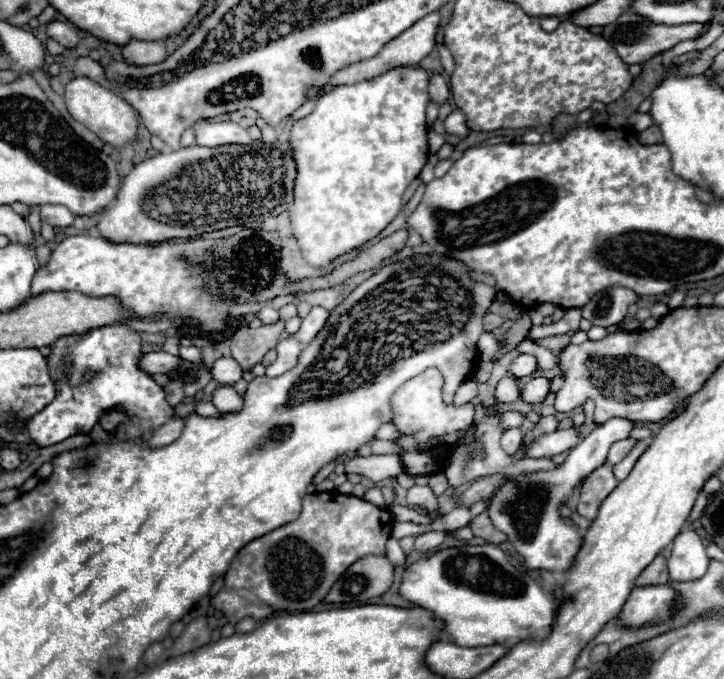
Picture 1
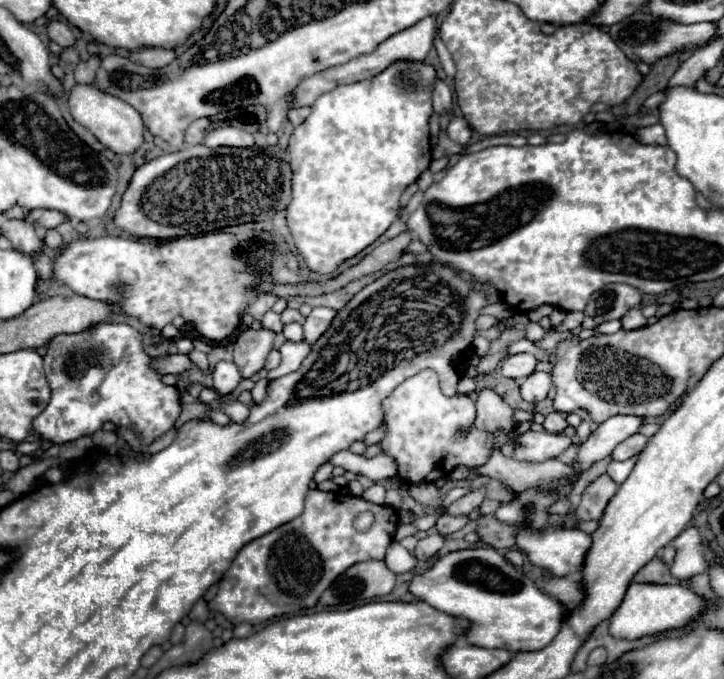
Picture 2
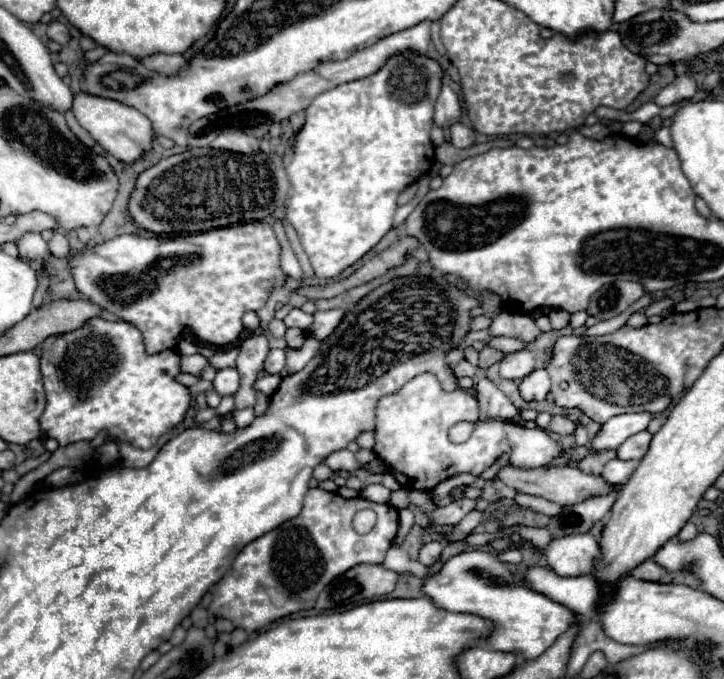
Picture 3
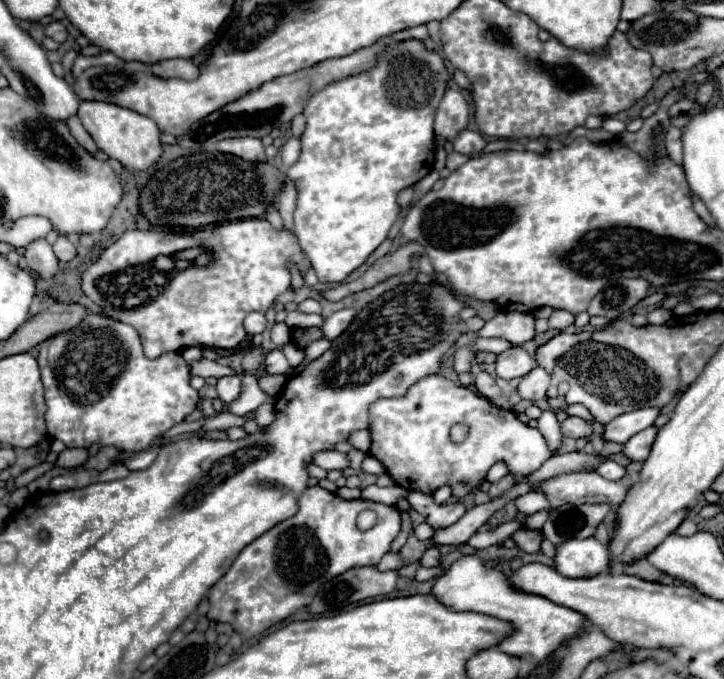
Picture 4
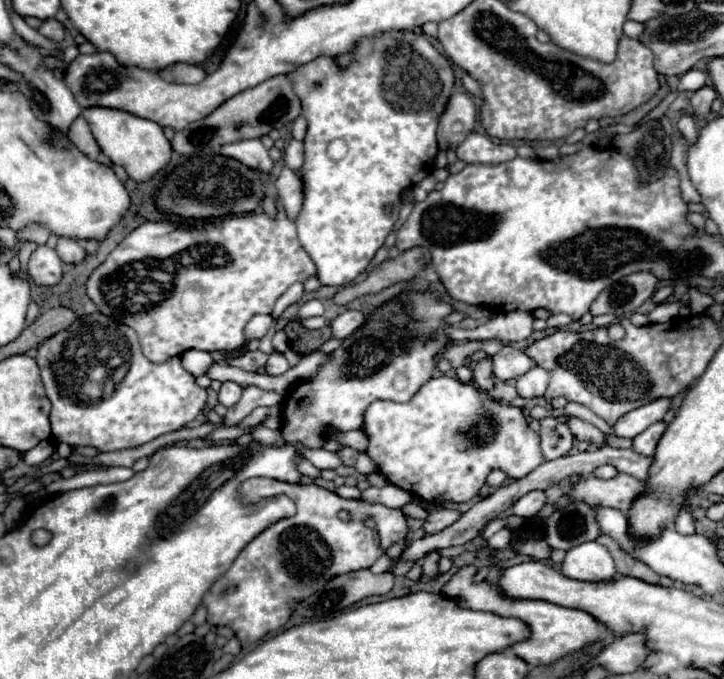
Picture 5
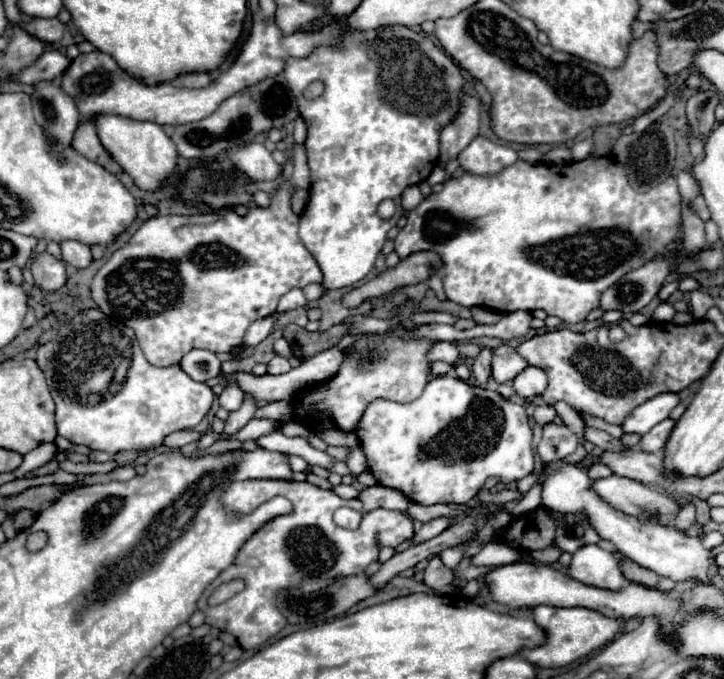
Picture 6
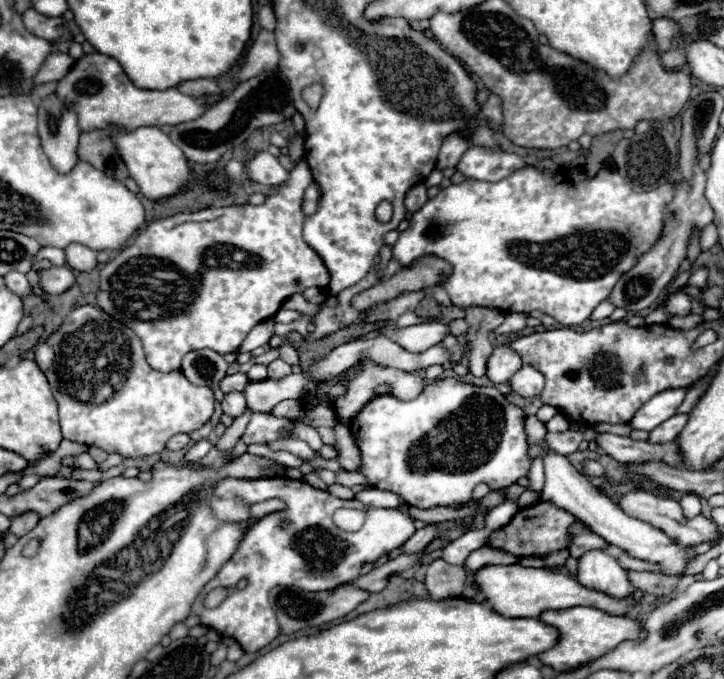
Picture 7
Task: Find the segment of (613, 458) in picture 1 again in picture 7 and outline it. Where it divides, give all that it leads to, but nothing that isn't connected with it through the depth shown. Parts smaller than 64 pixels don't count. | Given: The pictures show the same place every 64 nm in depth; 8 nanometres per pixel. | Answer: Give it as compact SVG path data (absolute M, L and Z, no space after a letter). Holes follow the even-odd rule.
M676 414L672 418L668 418L666 422L662 422L660 426L656 426L652 432L650 432L650 442L672 442L680 436L680 432L684 430L688 422L688 414Z

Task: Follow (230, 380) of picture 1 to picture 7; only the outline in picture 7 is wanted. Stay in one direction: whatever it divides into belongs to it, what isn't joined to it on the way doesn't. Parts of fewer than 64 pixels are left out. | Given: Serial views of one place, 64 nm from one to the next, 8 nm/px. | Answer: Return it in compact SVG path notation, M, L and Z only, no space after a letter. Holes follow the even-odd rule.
M240 392L226 394L224 402L222 402L222 410L224 410L224 414L228 414L232 418L242 416L244 410L246 410L246 398L244 398L244 394L240 394Z

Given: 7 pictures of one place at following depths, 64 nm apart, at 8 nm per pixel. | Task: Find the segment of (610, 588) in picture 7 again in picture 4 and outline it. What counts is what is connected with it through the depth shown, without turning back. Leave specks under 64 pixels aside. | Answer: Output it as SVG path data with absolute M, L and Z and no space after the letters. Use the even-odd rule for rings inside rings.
M596 538L566 540L556 548L556 570L568 578L592 578L610 572L612 556L608 546L600 544Z

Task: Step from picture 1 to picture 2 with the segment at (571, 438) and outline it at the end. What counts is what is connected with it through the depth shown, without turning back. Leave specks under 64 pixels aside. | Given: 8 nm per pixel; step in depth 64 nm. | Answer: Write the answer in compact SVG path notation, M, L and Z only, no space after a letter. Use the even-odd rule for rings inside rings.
M522 432L514 434L514 460L528 460L528 462L544 462L560 456L572 440L568 436L550 434L550 432Z

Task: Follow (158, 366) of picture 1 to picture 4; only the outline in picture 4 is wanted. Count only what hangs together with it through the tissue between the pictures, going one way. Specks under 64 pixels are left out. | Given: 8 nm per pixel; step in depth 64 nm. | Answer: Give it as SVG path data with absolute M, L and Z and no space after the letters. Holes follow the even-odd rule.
M206 358L200 360L200 362L196 362L196 364L192 364L190 372L194 376L202 376L202 378L210 378L210 376L214 376L214 378L220 378L220 376L236 376L236 370L234 368L222 366L218 362L206 360Z

